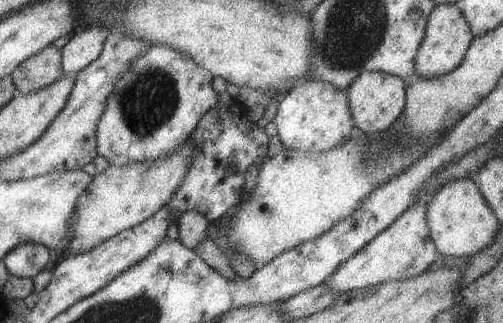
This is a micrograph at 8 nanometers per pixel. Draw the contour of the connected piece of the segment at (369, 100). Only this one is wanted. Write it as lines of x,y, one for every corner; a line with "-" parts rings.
380,71
361,72
345,89
355,130
377,134
391,128
403,109
405,88
405,81
400,77

